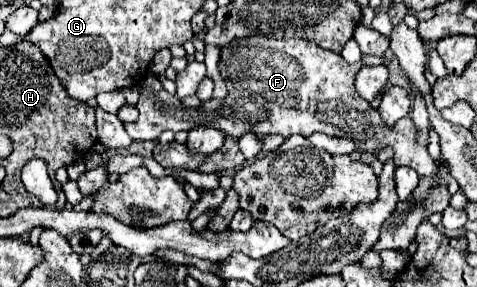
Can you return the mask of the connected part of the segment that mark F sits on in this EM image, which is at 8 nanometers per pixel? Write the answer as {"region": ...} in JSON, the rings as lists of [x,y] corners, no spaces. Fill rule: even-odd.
{"region":[[[262,35],[238,39],[222,47],[220,71],[228,87],[224,99],[210,99],[190,109],[164,89],[158,95],[146,91],[140,95],[140,119],[124,127],[134,141],[156,141],[166,129],[178,133],[190,131],[196,125],[220,129],[234,139],[240,139],[244,133],[254,133],[256,137],[274,133],[282,137],[308,137],[312,133],[324,133],[328,137],[350,139],[364,153],[390,145],[394,147],[397,166],[412,167],[418,175],[436,175],[438,167],[434,167],[428,149],[418,143],[418,131],[412,119],[404,117],[388,131],[380,113],[356,93],[354,77],[360,67],[360,63],[350,65],[340,53],[324,51],[306,39],[274,39]]]}

